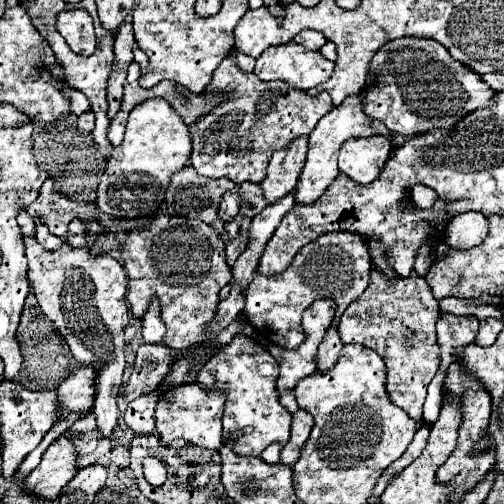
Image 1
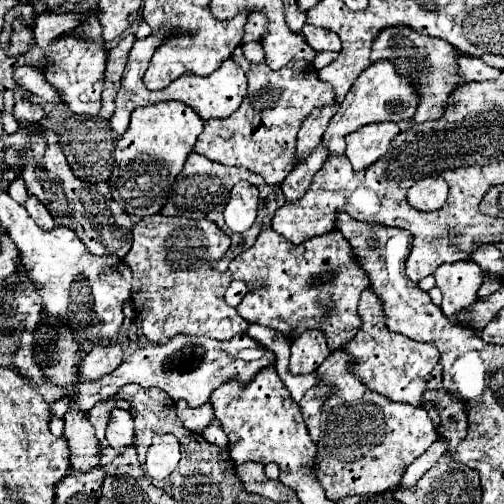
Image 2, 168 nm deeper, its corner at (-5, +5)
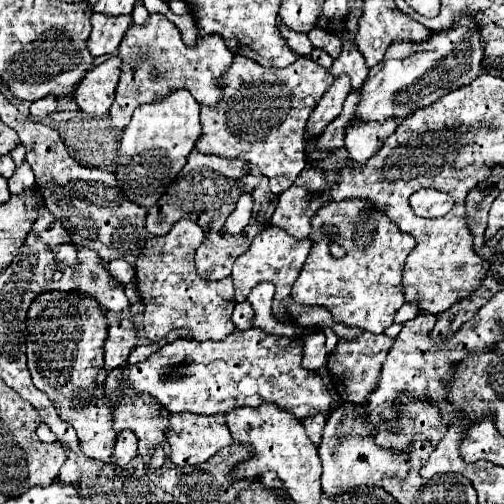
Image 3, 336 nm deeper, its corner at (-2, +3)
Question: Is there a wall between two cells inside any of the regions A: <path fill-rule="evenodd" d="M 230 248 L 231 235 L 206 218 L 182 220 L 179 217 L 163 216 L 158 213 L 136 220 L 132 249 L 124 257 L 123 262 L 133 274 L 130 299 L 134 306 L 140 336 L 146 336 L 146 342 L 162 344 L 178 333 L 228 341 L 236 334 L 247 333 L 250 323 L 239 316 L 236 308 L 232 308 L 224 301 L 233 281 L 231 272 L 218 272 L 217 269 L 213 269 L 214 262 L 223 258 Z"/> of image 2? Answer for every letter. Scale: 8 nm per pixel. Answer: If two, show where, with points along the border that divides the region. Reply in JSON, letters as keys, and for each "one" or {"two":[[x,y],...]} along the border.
{"A":"one"}

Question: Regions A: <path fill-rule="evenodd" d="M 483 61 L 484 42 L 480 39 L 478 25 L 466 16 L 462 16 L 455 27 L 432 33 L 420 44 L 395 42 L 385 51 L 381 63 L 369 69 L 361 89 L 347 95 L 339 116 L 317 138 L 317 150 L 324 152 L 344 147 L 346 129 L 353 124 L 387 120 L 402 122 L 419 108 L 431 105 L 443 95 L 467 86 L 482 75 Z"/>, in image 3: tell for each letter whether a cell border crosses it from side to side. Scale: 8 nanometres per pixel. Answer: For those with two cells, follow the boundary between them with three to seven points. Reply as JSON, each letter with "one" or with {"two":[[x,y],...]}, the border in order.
{"A":{"two":[[360,90],[355,111],[349,122],[350,124]]}}

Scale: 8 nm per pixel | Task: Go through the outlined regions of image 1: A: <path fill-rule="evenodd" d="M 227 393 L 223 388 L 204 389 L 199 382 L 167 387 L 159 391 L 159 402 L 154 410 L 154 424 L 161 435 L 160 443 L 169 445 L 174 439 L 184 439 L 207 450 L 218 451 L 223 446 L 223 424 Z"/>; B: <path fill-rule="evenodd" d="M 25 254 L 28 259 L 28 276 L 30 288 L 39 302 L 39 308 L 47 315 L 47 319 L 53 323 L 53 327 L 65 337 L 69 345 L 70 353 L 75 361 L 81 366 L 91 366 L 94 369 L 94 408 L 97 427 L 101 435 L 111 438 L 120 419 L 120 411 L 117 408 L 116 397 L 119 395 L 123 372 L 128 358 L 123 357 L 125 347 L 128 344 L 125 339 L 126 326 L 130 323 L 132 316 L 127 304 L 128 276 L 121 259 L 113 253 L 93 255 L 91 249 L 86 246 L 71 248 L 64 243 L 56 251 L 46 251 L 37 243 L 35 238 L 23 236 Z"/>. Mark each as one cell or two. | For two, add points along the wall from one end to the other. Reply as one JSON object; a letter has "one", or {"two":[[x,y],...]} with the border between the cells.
{"A":"one","B":"one"}

